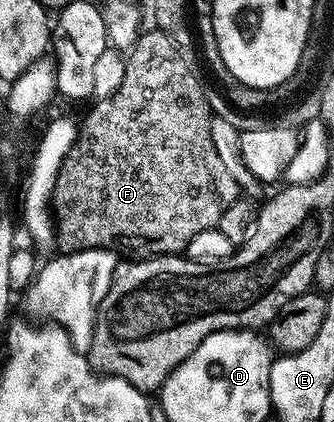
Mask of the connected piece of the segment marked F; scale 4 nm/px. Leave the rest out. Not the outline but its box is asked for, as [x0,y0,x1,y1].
[50,30,240,257]

